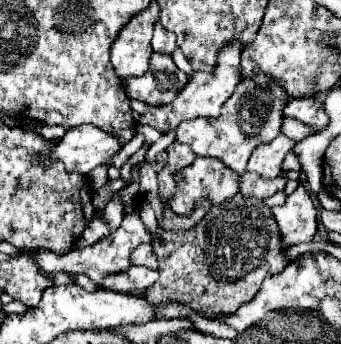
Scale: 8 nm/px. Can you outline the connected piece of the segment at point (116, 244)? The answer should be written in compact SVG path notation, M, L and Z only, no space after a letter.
M136 207L132 213L124 213L124 219L122 219L122 225L118 227L116 233L100 239L98 243L94 243L92 247L84 247L84 249L74 249L70 251L68 255L56 255L48 249L28 249L26 253L34 253L34 259L36 263L48 271L48 273L58 273L58 271L68 271L68 273L82 273L82 275L88 275L98 287L100 287L100 279L102 275L108 275L108 273L116 273L116 271L126 271L130 267L130 253L140 245L140 243L146 243L146 241L152 241L156 239L156 233L150 231L144 221L140 219L140 209Z

